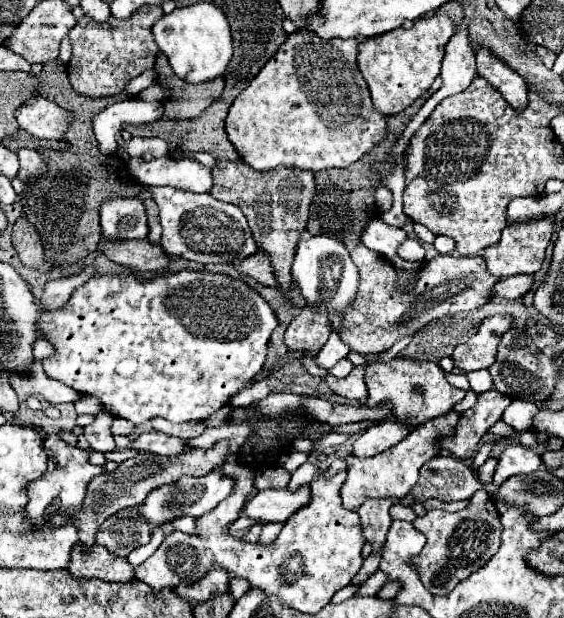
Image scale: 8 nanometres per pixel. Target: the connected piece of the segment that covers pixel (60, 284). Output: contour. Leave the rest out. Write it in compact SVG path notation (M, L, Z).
M86 266L78 274L62 276L62 278L56 278L56 280L46 282L44 292L42 292L42 298L40 298L40 308L42 310L54 310L54 308L64 306L70 300L72 292L78 286L82 286L92 274L94 274L94 266Z

